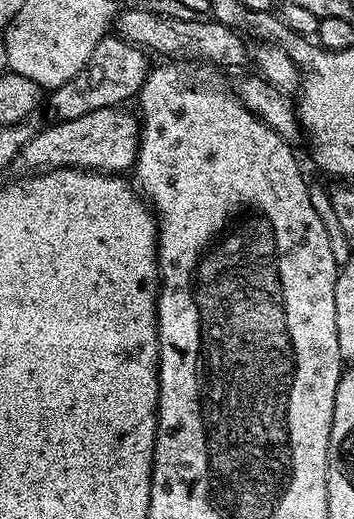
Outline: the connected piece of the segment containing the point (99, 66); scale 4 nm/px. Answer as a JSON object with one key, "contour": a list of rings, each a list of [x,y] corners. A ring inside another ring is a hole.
{"contour":[[[118,36],[102,38],[93,48],[93,56],[87,66],[73,80],[64,86],[54,87],[51,98],[51,110],[58,121],[77,120],[77,116],[85,116],[85,112],[97,112],[97,108],[110,106],[122,107],[127,101],[134,99],[143,86],[149,73],[148,55],[132,42]]]}

